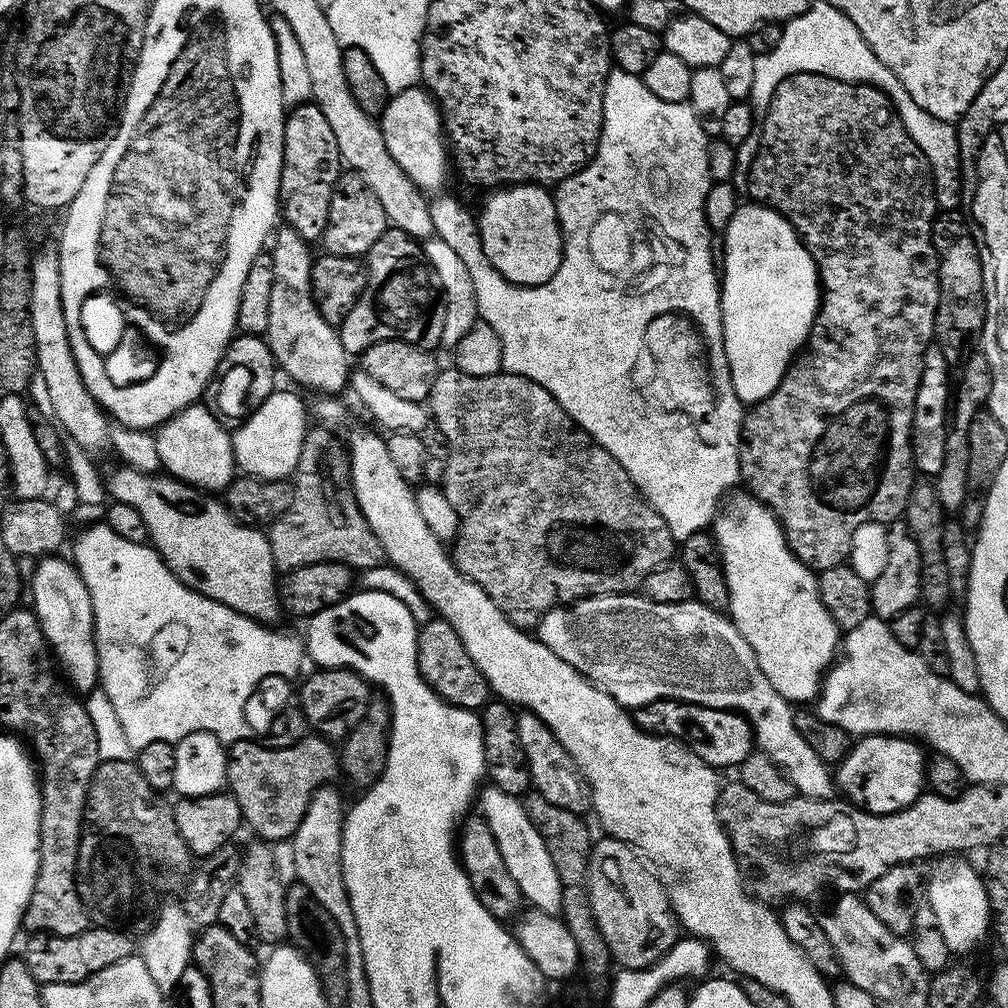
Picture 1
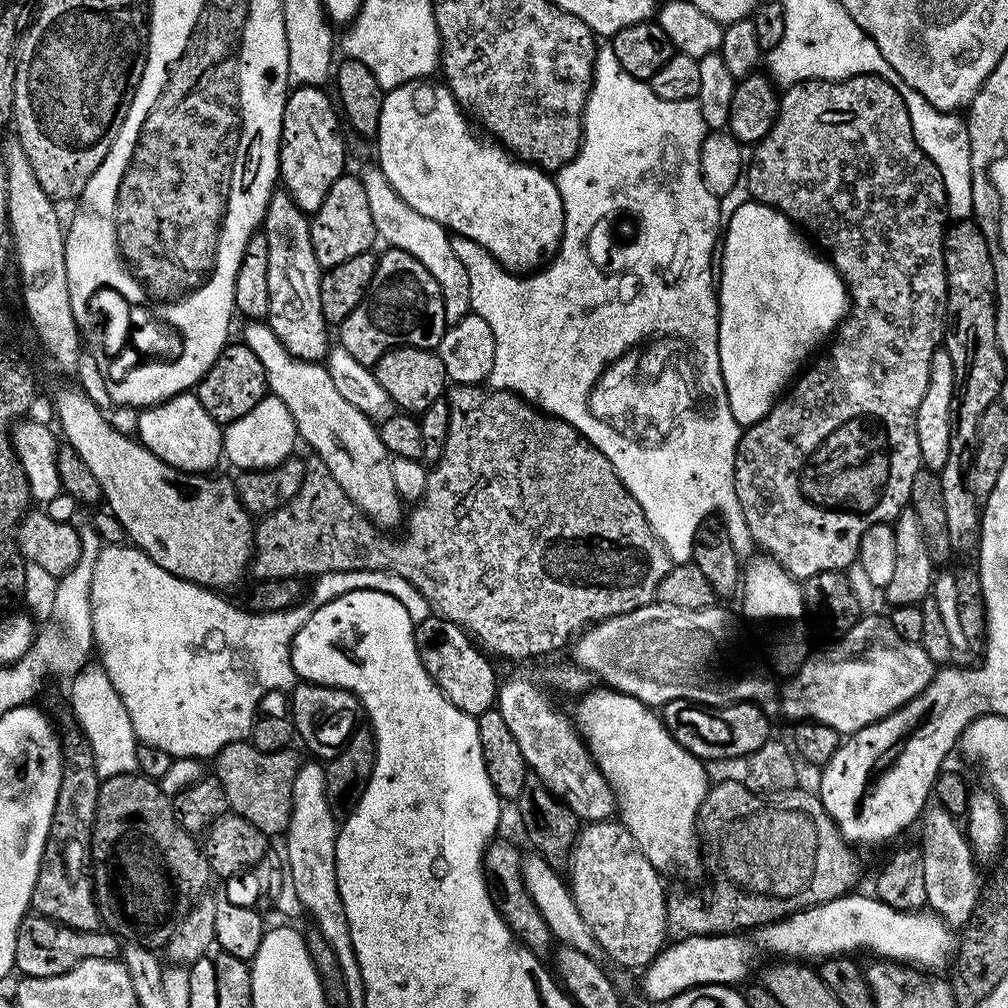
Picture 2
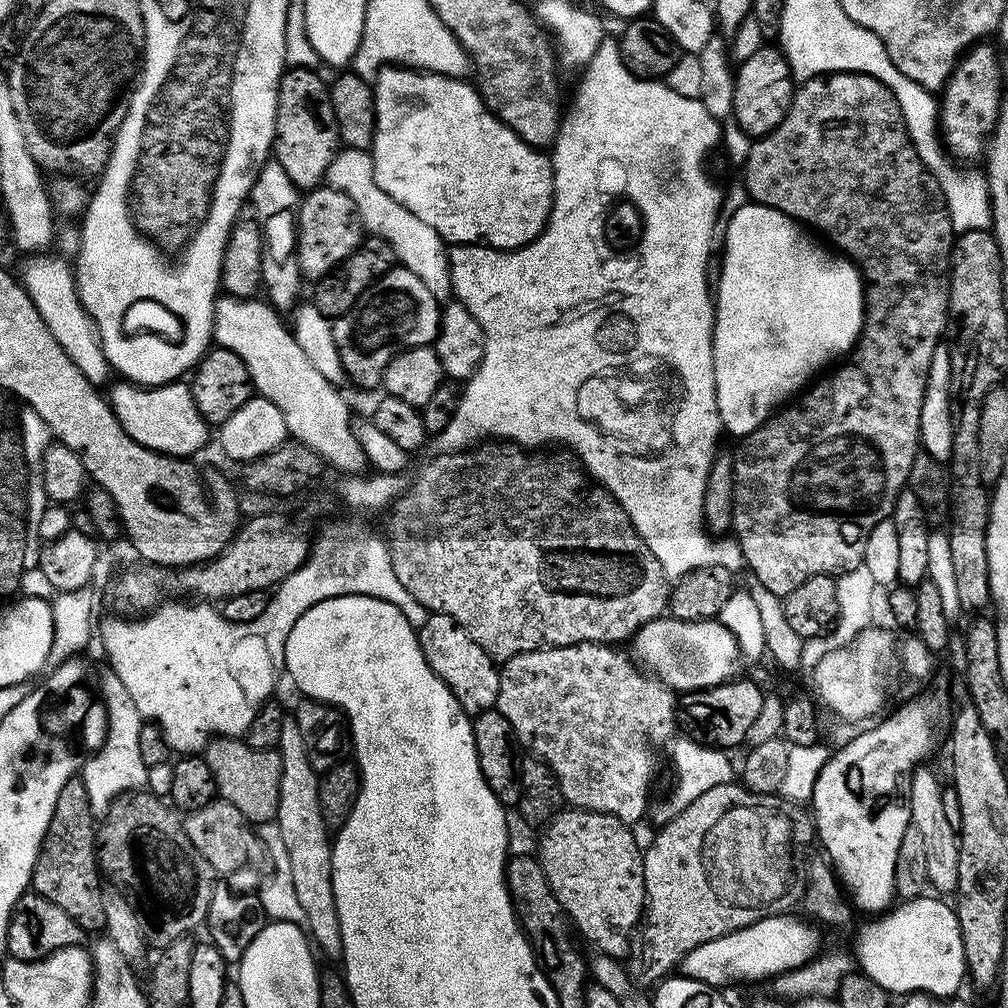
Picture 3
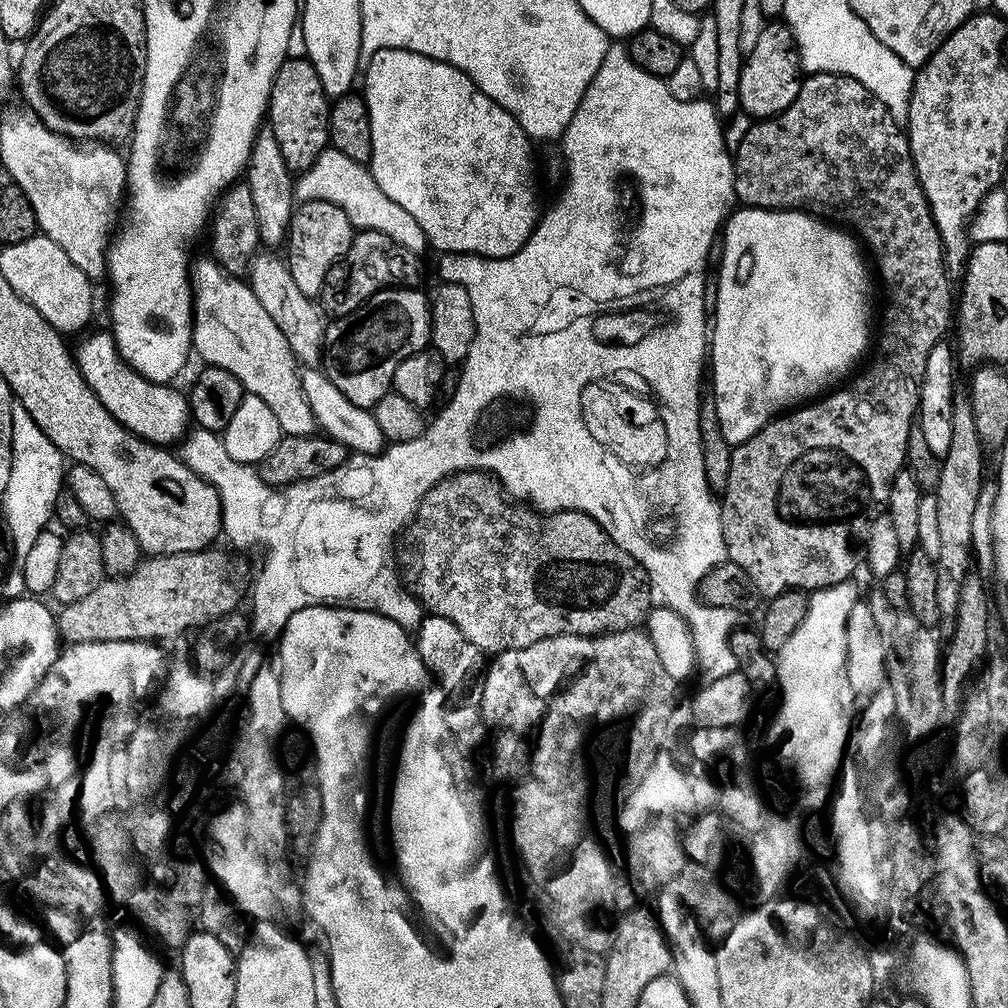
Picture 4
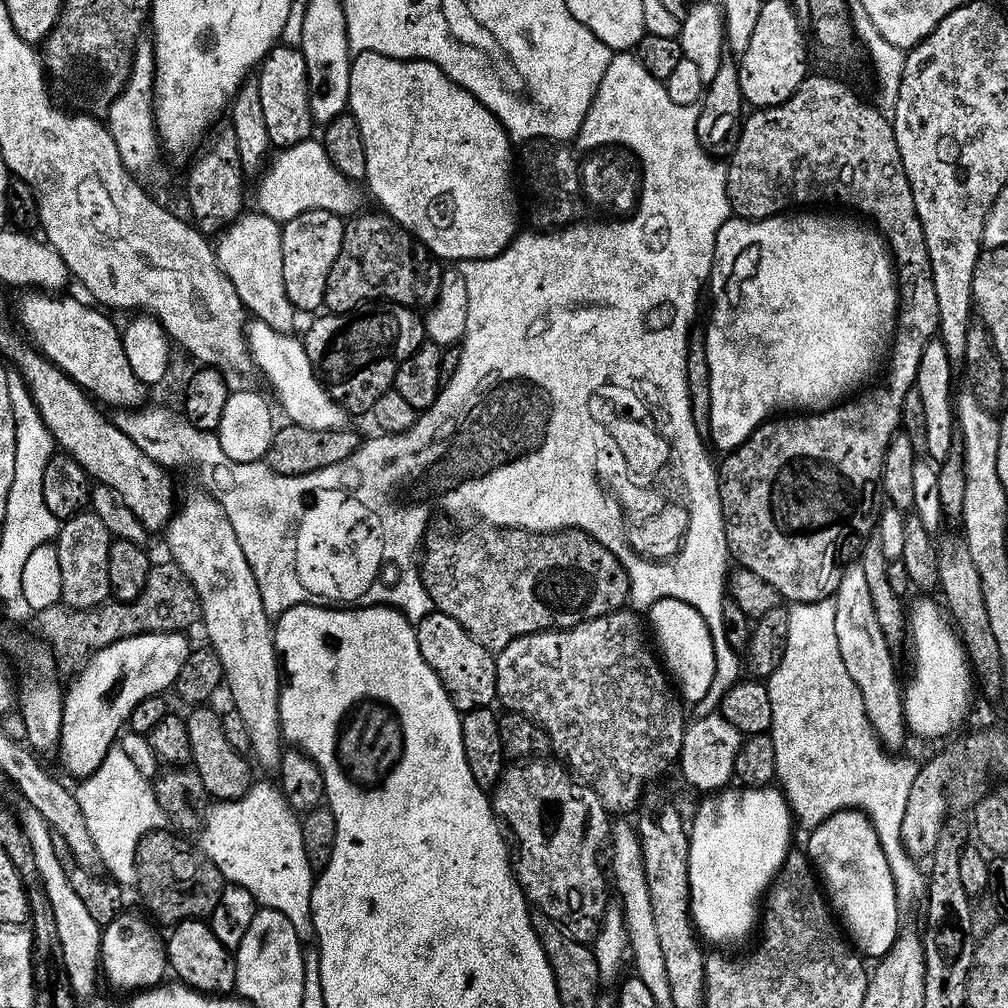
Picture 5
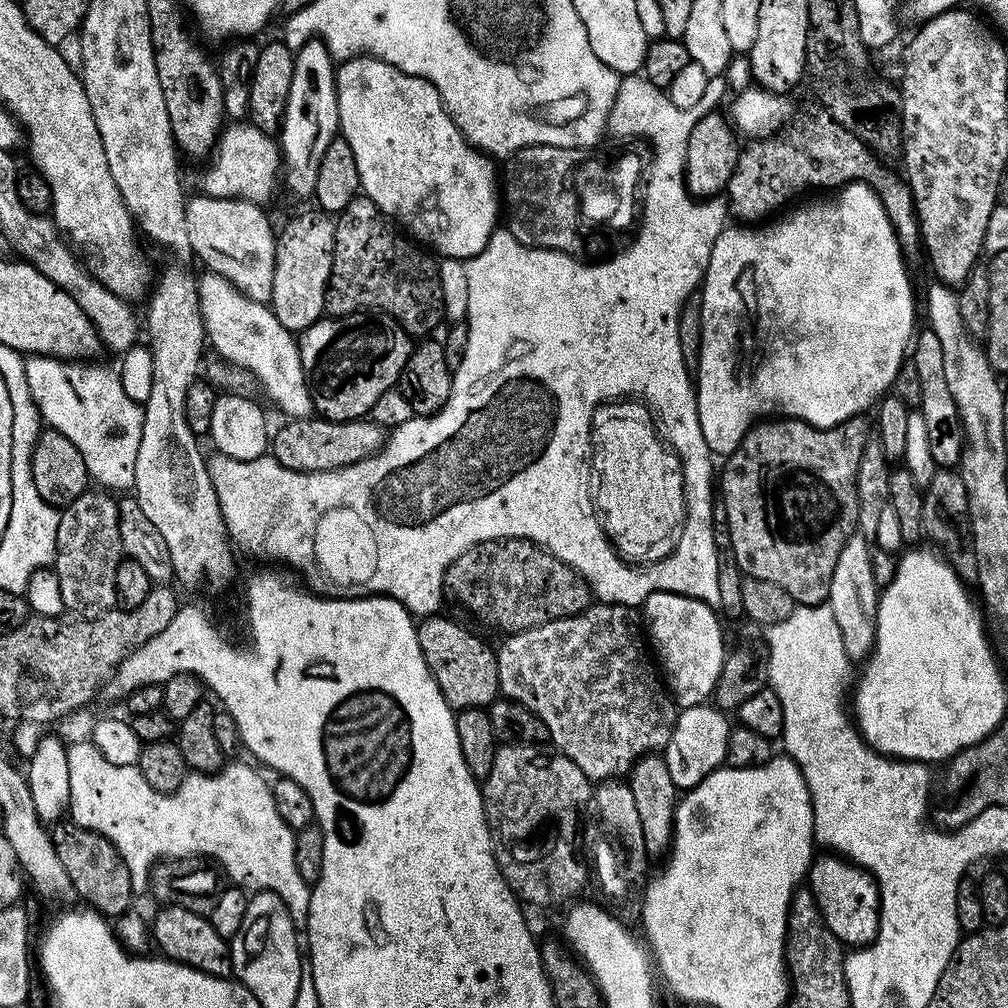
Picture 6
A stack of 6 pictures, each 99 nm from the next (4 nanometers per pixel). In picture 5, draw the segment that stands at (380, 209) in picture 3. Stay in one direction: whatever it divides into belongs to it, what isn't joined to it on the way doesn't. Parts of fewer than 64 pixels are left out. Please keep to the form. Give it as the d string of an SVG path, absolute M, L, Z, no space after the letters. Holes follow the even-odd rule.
M316 138L279 149L267 161L260 178L260 185L256 188L255 207L277 222L295 218L306 210L330 210L338 217L347 218L355 216L365 207L365 193L361 185L339 172L330 162L323 143Z

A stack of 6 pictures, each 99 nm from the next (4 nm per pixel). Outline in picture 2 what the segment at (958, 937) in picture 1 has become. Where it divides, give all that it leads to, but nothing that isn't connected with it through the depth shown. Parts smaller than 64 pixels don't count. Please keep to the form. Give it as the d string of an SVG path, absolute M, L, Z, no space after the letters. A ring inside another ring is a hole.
M937 804L929 805L922 814L922 842L927 907L952 928L967 925L979 903L980 881L976 876L973 852L961 825Z

